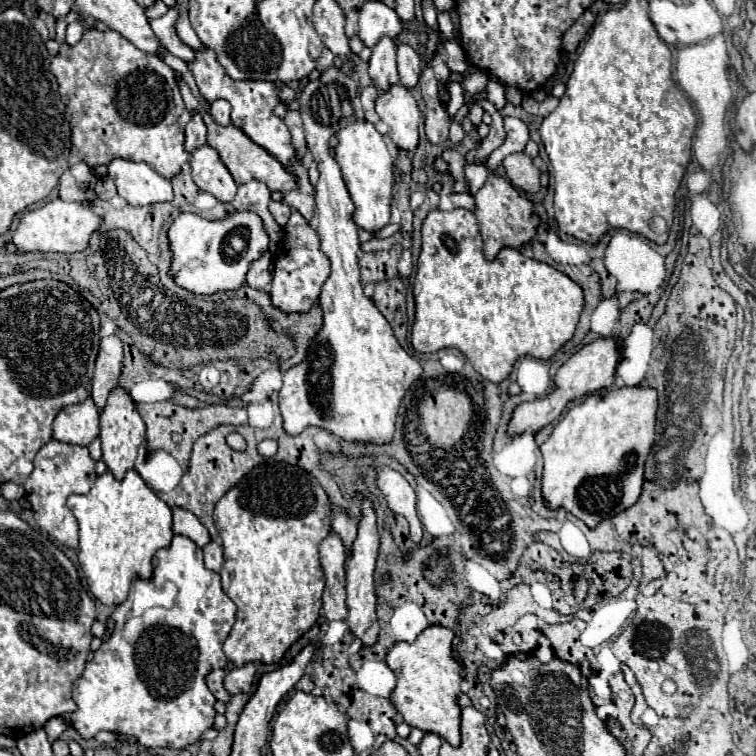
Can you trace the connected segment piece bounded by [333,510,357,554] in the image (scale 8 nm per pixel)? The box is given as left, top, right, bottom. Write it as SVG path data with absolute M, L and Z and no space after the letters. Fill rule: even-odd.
M337 510L335 516L333 516L333 530L343 538L343 544L345 544L347 554L349 554L351 544L355 540L355 532L357 532L357 524L351 518L351 514L349 512L343 512L343 510Z

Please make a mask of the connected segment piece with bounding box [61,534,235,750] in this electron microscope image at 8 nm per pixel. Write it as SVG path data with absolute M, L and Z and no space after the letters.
M175 534L169 548L157 550L153 556L152 576L149 580L133 581L128 598L111 615L115 621L111 638L101 644L75 682L73 692L79 710L63 714L61 720L75 728L81 738L93 738L97 732L109 730L133 736L145 748L179 750L195 744L199 736L213 726L217 714L213 710L215 696L205 686L205 674L215 668L227 668L223 642L235 624L235 604L221 590L219 574L205 568L201 548L185 536Z

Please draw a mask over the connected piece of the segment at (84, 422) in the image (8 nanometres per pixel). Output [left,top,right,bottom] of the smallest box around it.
[53,398,99,446]

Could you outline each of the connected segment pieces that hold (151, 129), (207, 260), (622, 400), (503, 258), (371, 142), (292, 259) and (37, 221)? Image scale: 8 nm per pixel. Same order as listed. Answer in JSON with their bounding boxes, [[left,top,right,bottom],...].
[[51,30,191,178],[167,212,269,296],[539,388,657,528],[411,208,583,382],[335,120,393,234],[269,212,331,314],[11,198,99,254]]

